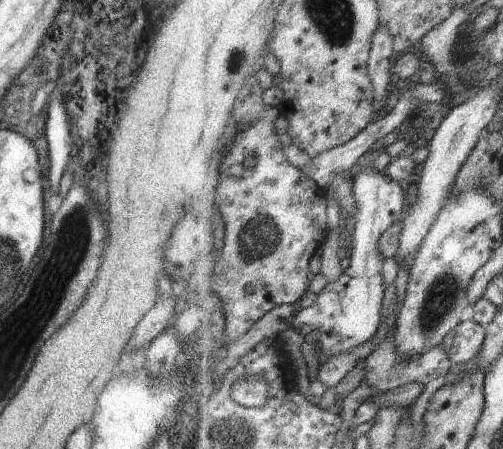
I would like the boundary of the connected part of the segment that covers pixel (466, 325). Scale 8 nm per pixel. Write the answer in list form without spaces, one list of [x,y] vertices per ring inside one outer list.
[[[469,317],[456,326],[455,337],[448,353],[454,365],[465,364],[478,355],[486,340],[485,330],[485,327]]]

